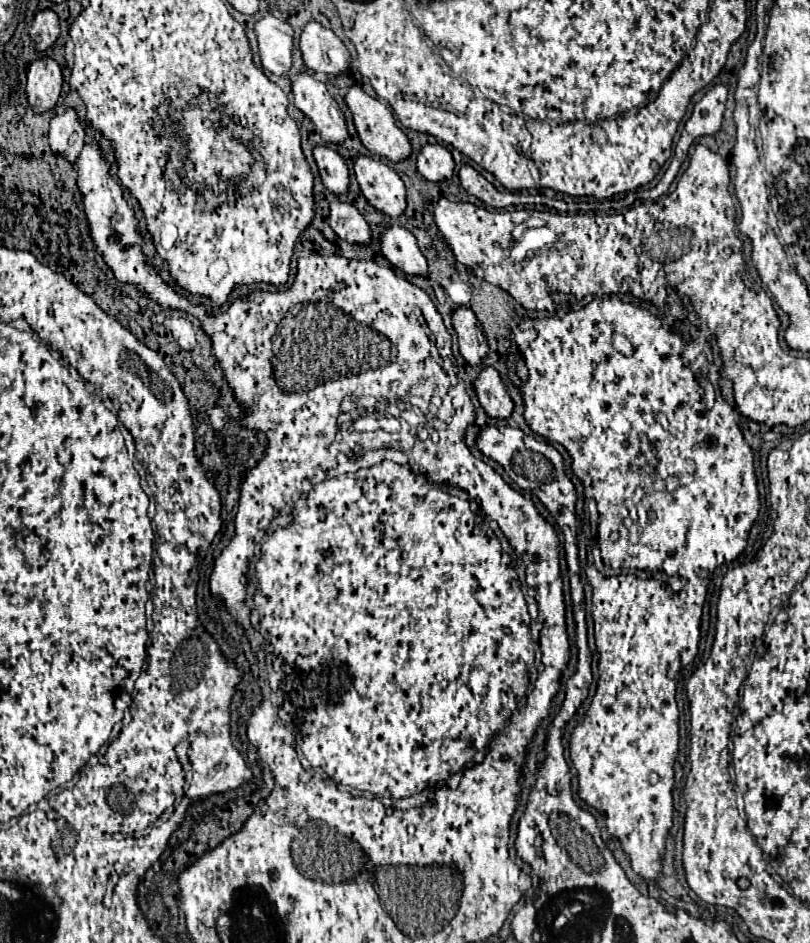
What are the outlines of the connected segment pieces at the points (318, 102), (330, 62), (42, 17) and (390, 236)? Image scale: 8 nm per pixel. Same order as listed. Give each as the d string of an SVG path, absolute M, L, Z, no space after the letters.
M301 72L295 76L291 90L295 96L295 106L319 128L323 140L341 144L347 138L345 116L327 92L325 82Z
M307 22L303 26L299 48L305 66L317 74L337 76L349 66L349 52L345 44L333 34L333 30L319 22Z
M45 8L35 14L29 34L35 50L47 50L59 38L59 32L59 16L51 8Z
M397 224L385 226L381 232L381 252L383 256L405 274L423 274L427 270L427 260L421 254L415 236Z

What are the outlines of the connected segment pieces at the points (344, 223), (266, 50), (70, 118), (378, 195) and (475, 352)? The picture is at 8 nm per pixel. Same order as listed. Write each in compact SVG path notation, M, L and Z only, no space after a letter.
M331 202L329 204L329 226L333 232L351 242L351 244L369 244L371 230L365 218L359 214L359 210L353 204L347 202Z
M269 14L255 20L255 36L261 66L277 76L285 74L291 68L293 28L287 22Z
M65 108L65 112L57 112L53 116L49 130L49 144L53 152L63 154L71 162L77 160L85 144L85 130L73 108Z
M359 156L355 160L355 176L367 202L383 214L397 218L405 210L405 186L399 174L381 160Z
M459 306L459 308L455 308L451 322L453 322L453 330L457 332L461 356L471 366L477 366L481 362L481 358L487 354L489 346L487 346L487 340L483 336L481 326L477 326L475 314L469 308Z

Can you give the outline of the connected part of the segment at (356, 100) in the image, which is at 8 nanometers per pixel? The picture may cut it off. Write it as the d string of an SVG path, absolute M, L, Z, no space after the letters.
M349 86L347 94L345 94L345 104L349 106L351 114L353 114L353 122L355 122L355 128L357 128L357 134L359 134L359 140L363 142L363 146L369 150L369 152L375 152L391 162L399 162L399 160L405 160L409 154L411 154L411 144L405 136L403 130L399 130L395 126L395 118L391 114L391 110L379 102L377 98L371 98L369 94L363 92L361 86Z

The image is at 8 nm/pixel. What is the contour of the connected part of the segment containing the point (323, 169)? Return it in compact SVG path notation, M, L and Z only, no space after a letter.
M319 144L313 148L313 158L317 162L323 186L333 194L345 194L349 186L349 170L339 152Z

